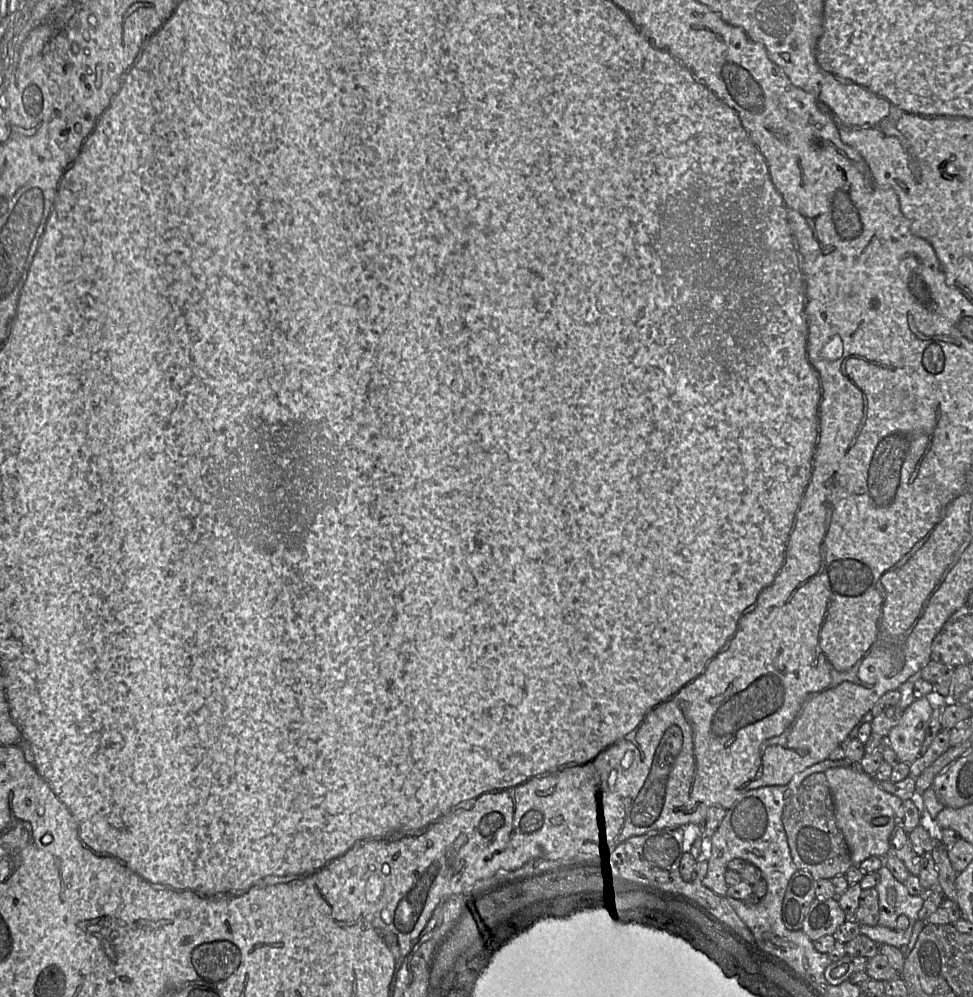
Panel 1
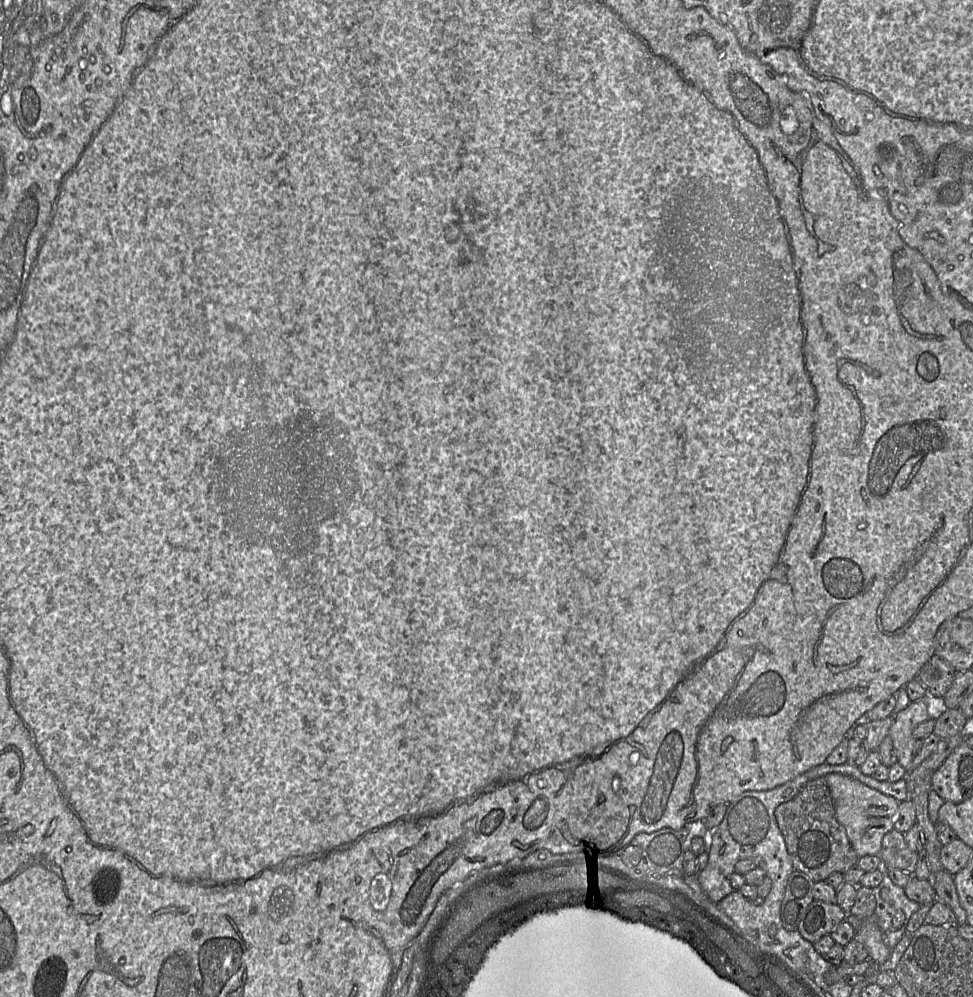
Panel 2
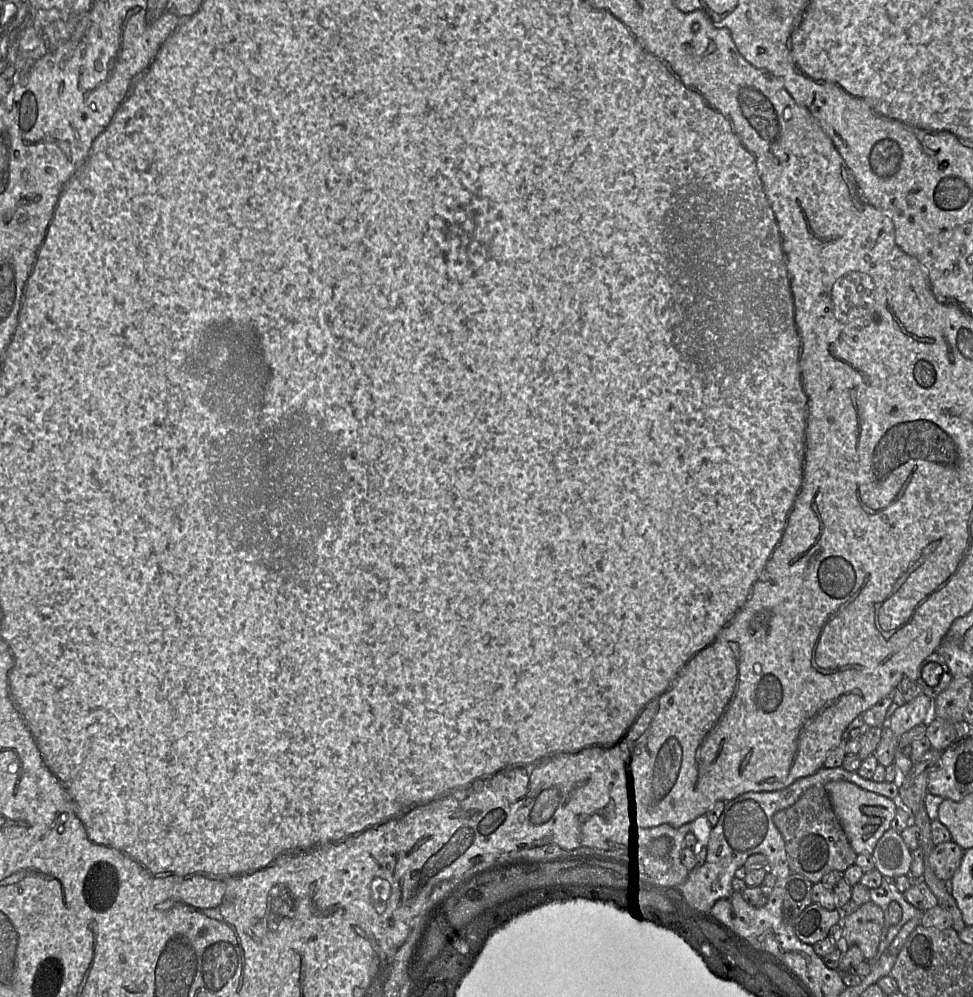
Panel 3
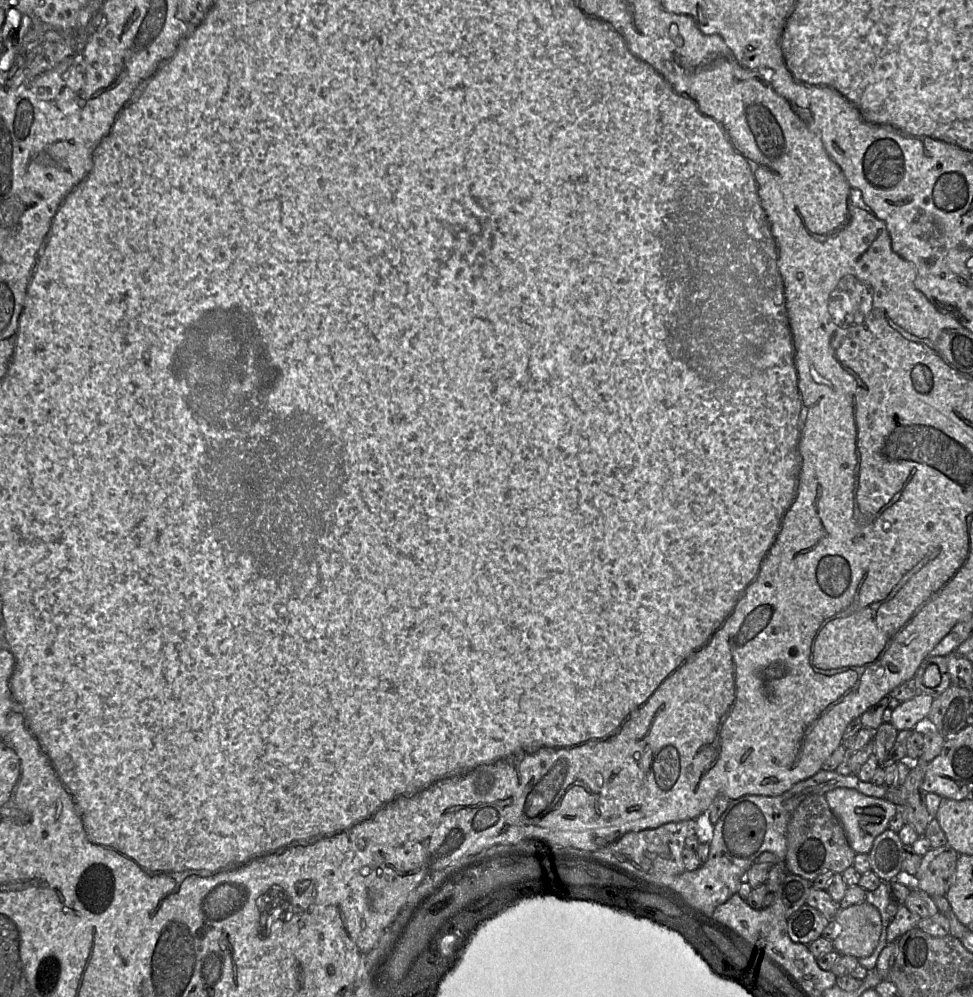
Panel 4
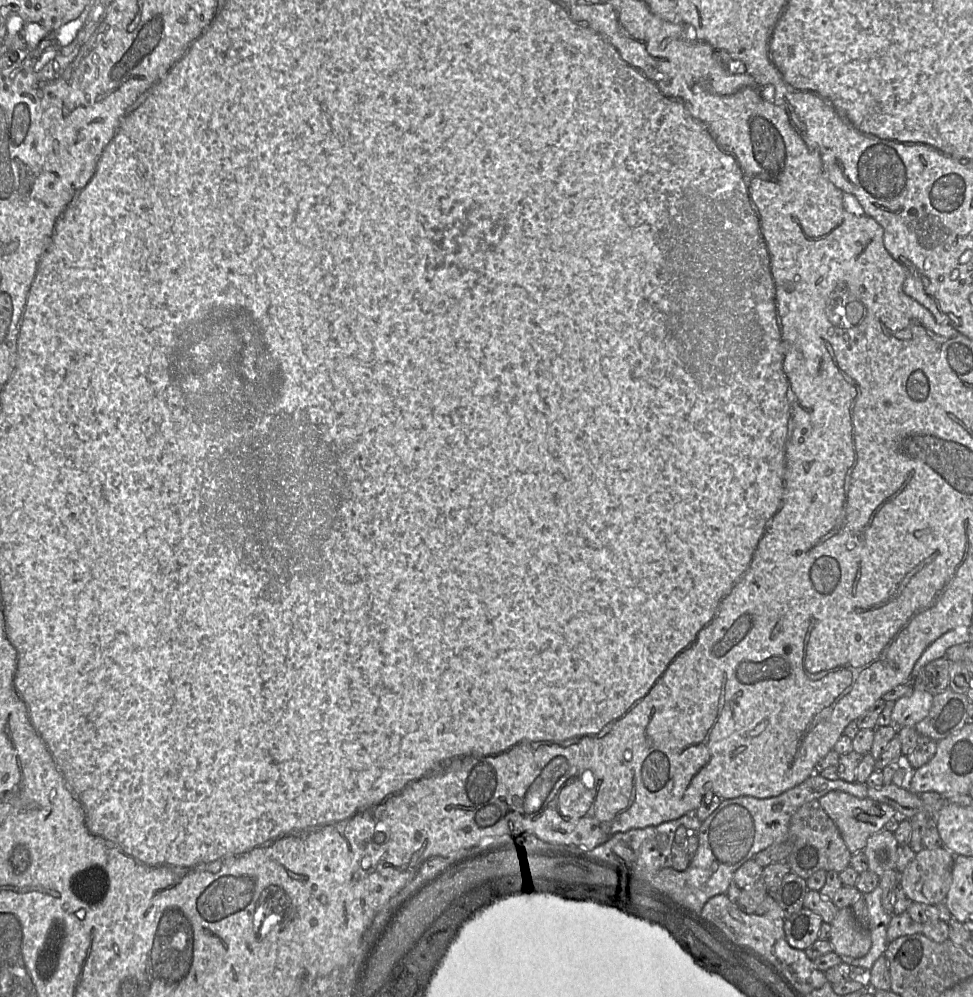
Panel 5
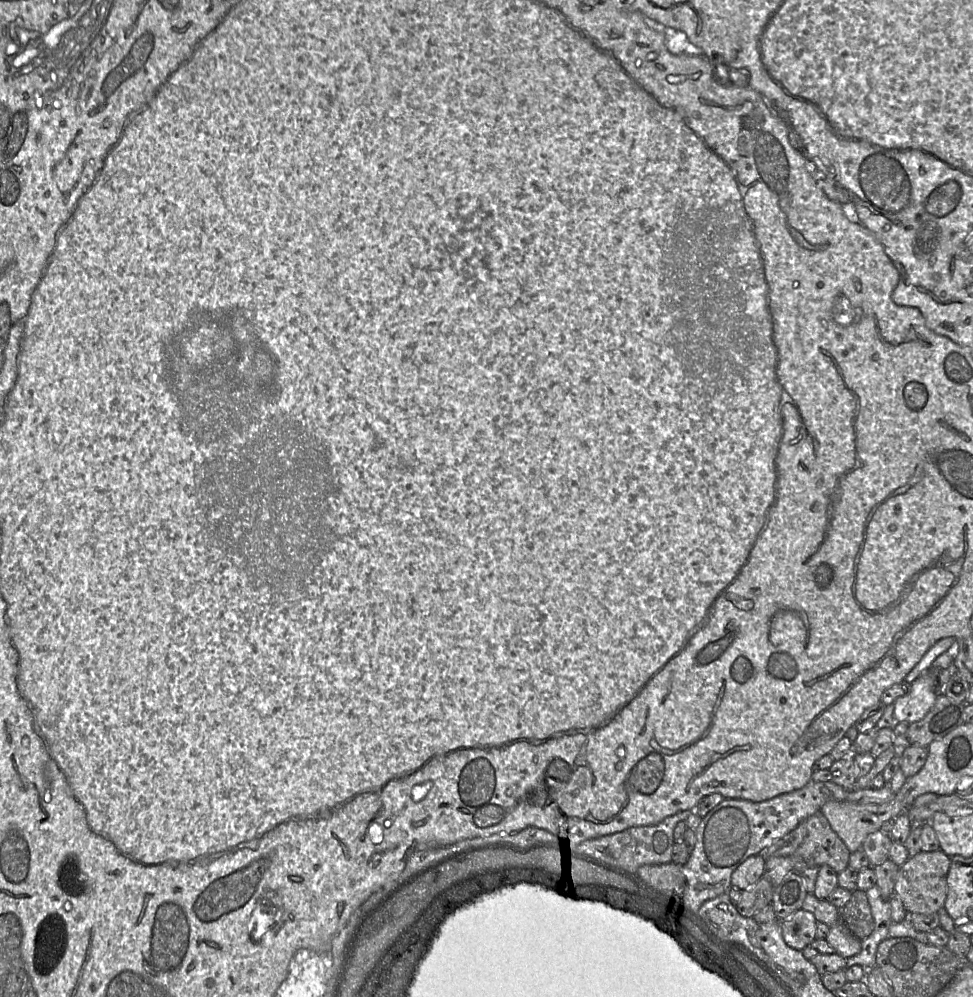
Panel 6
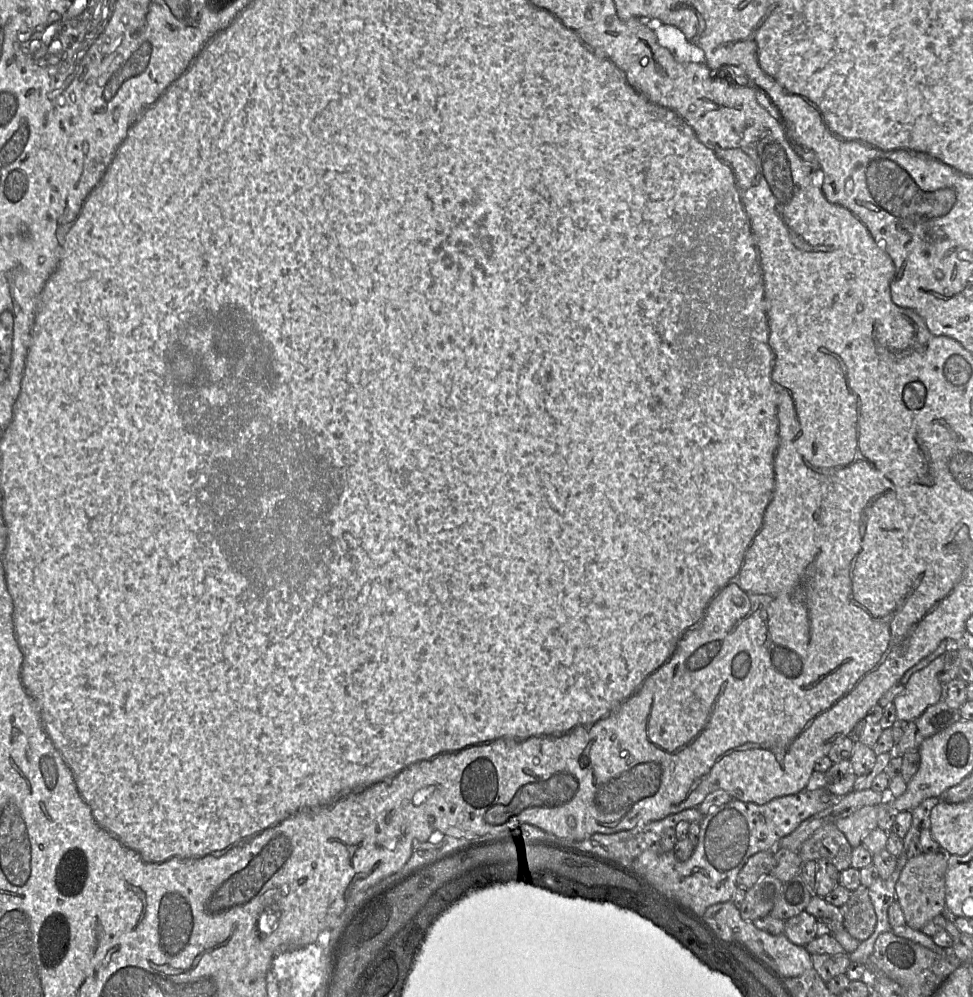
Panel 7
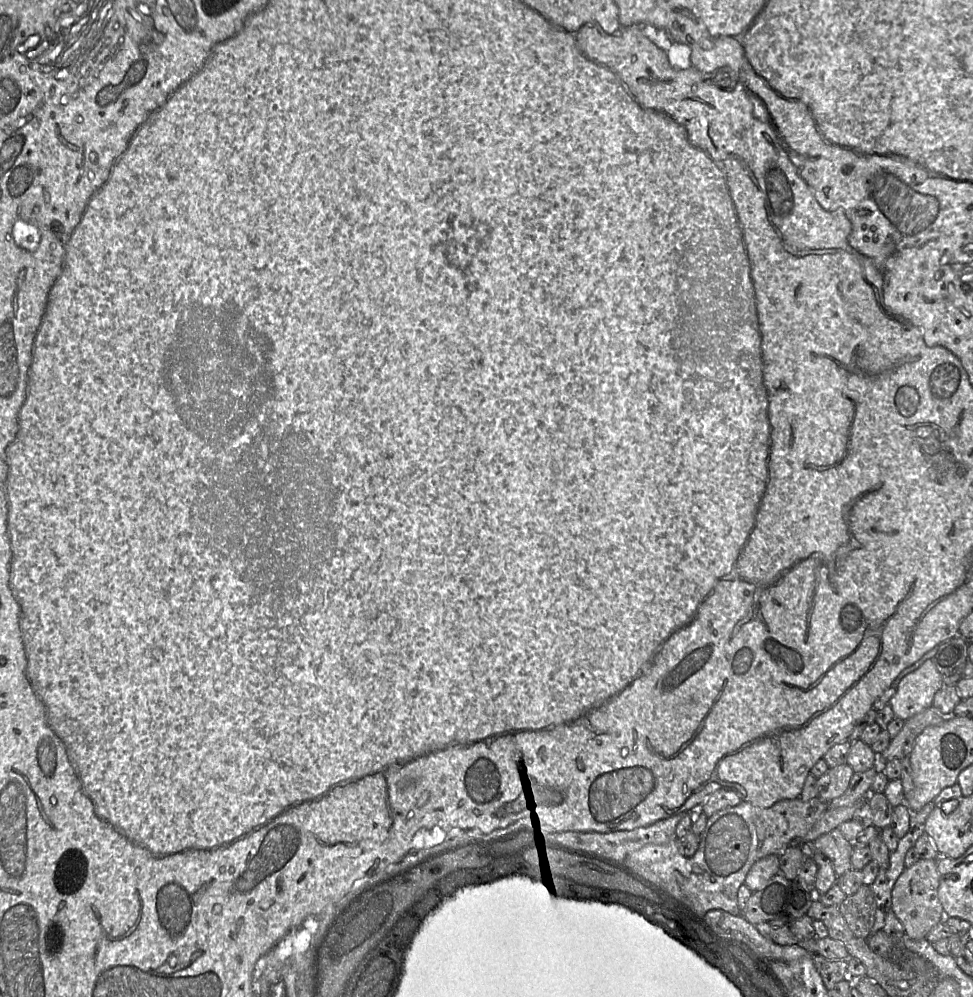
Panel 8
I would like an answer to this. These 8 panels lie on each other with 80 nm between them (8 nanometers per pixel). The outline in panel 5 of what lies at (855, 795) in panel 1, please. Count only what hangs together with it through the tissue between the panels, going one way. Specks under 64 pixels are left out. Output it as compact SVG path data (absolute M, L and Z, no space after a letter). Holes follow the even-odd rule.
M831 791L819 799L820 806L833 820L849 849L854 854L864 850L868 838L883 829L885 824L897 815L896 810L885 803L870 798L858 798L842 791Z

